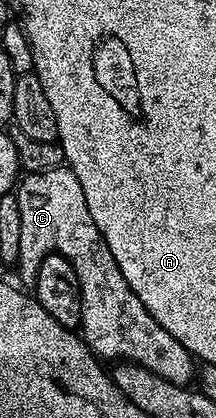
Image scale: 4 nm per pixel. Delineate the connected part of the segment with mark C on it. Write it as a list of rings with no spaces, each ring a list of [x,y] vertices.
[[[61,166],[43,172],[26,172],[17,185],[16,195],[20,202],[20,254],[16,271],[26,282],[33,281],[45,256],[55,252],[68,258],[72,270],[76,270],[76,278],[80,278],[83,313],[98,316],[98,332],[84,336],[95,357],[109,362],[136,362],[168,382],[189,385],[196,376],[195,357],[148,314],[144,302],[136,298],[132,286],[120,274],[112,250],[108,250],[96,222],[92,222],[88,198],[84,198],[80,178],[76,178],[73,170]]]

